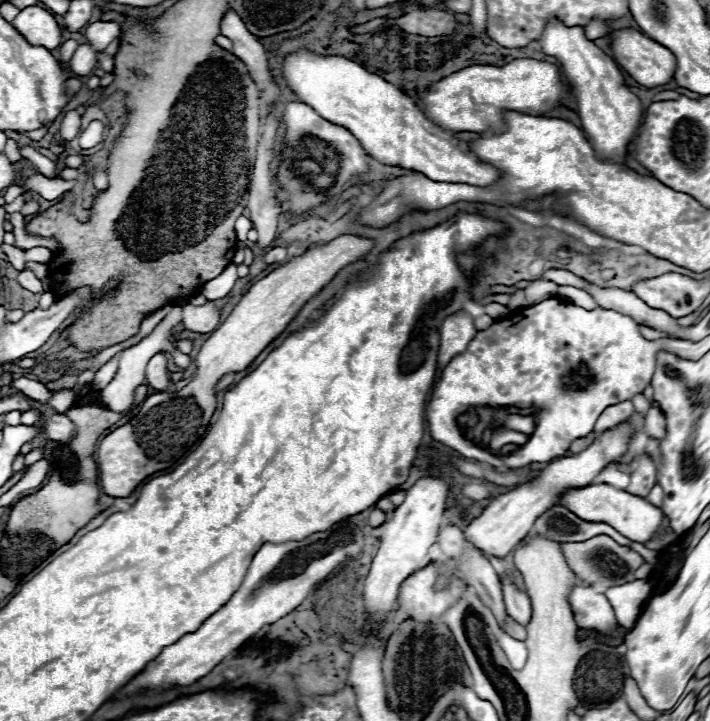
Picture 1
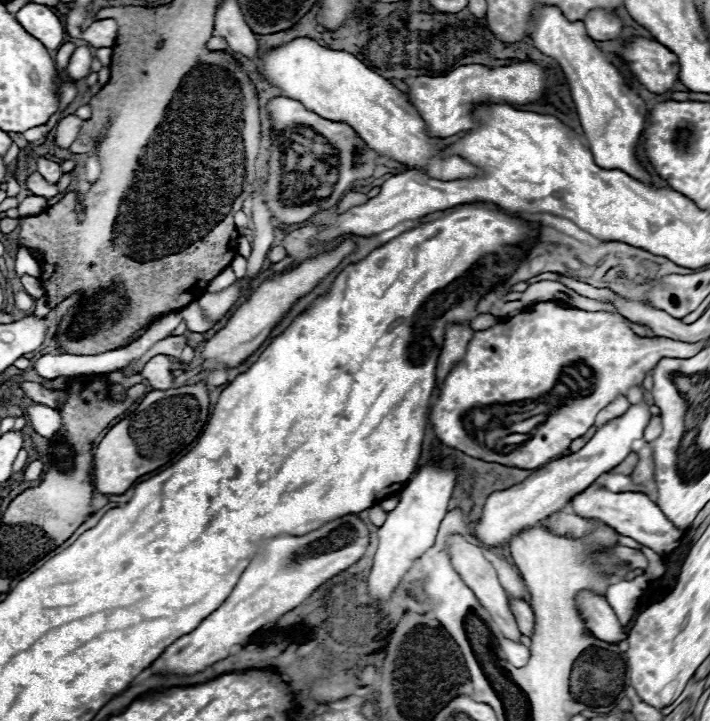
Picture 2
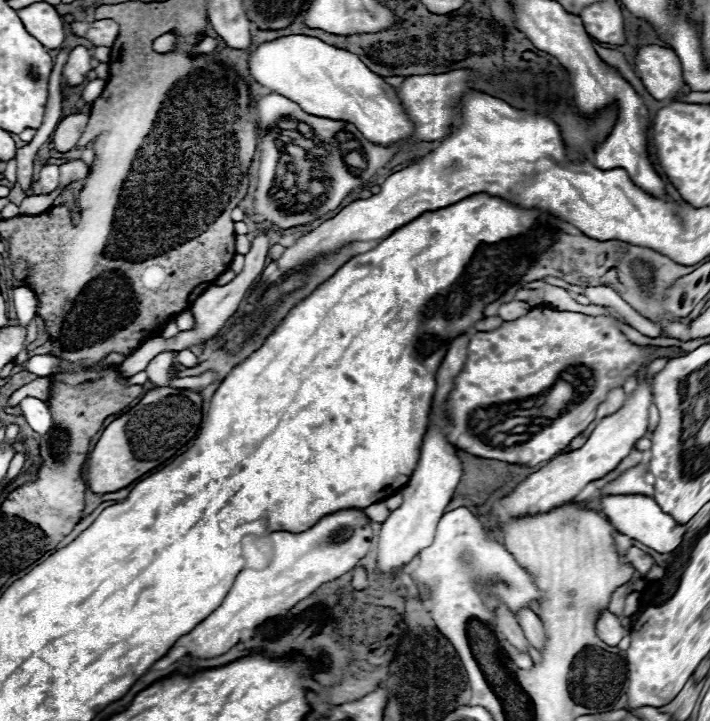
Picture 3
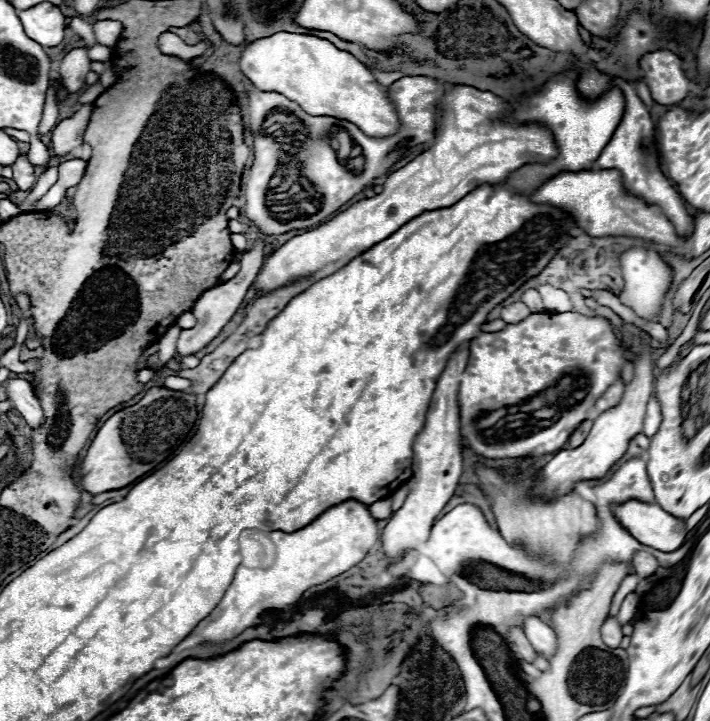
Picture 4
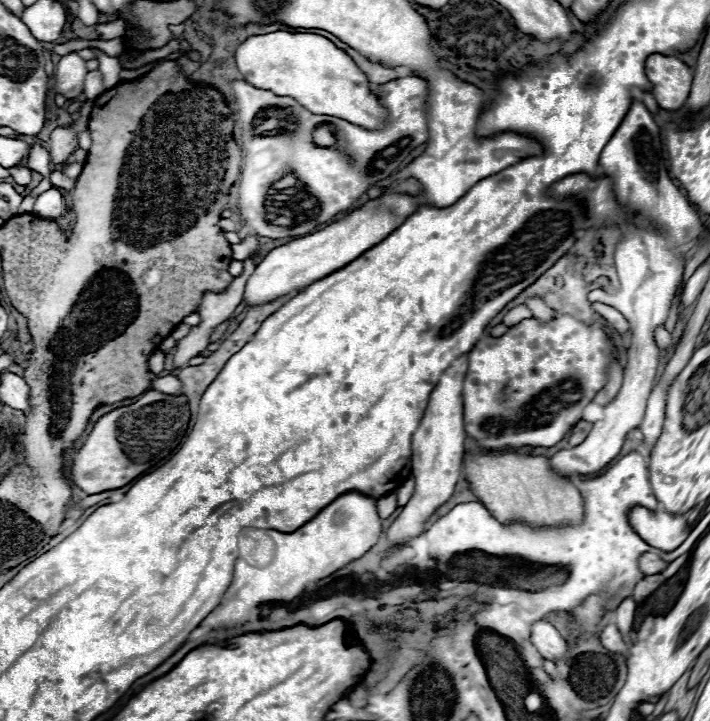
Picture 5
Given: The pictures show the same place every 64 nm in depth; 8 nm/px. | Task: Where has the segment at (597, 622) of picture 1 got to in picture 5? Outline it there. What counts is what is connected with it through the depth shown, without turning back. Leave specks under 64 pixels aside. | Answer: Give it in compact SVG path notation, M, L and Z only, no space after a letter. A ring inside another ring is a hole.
M608 624L608 626L602 630L600 640L602 640L602 646L604 646L608 652L612 652L612 654L620 654L622 658L628 658L628 650L630 650L630 646L622 640L622 636L620 636L616 624Z

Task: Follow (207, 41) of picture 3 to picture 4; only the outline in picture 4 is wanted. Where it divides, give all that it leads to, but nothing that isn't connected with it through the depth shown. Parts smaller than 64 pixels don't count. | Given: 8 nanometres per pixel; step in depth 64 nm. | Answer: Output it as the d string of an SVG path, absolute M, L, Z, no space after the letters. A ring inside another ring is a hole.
M164 32L160 36L160 52L168 54L168 56L178 56L184 60L196 58L200 54L204 54L206 46L204 44L196 44L196 46L188 46L184 40L180 40L180 36L172 34L172 32Z

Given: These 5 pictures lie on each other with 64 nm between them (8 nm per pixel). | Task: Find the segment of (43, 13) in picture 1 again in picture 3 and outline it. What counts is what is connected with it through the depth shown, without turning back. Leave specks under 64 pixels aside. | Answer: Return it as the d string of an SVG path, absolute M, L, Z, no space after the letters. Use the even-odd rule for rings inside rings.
M48 2L30 4L18 10L18 16L24 22L28 34L32 34L40 44L44 44L48 50L60 48L64 40L64 26L60 14L52 4Z

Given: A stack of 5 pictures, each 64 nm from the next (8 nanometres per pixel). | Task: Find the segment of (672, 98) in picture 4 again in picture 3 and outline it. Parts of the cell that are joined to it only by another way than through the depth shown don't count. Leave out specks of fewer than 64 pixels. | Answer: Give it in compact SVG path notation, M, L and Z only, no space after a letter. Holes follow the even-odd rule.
M642 46L634 64L636 74L656 100L674 100L680 96L682 86L686 86L680 60L670 48Z

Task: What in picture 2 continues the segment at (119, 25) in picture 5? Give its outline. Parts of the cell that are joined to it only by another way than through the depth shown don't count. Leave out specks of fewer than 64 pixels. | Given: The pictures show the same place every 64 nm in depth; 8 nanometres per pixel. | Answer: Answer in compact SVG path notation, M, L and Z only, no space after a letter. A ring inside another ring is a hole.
M96 20L84 32L82 38L94 48L110 48L116 40L118 24L114 20Z

